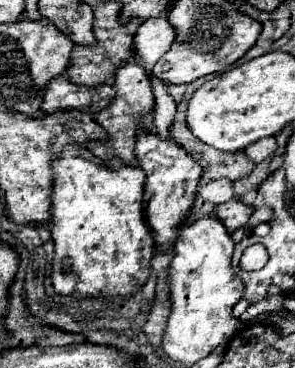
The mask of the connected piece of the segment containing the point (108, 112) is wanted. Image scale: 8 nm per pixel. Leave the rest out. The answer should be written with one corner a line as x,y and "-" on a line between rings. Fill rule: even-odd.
129,61
129,63
121,65
121,69
115,75
115,91
117,91
117,97
111,101
111,105
95,115
95,121
109,133
111,139
105,141
105,143
101,143
101,141
87,143
87,149
103,161
107,161
111,157
117,157
125,165
133,165
135,163
133,149
135,149
135,141
137,141
137,131
139,129
147,129
149,133
157,131
155,125
153,125
155,97
153,97
153,91
151,91
151,79
141,65

